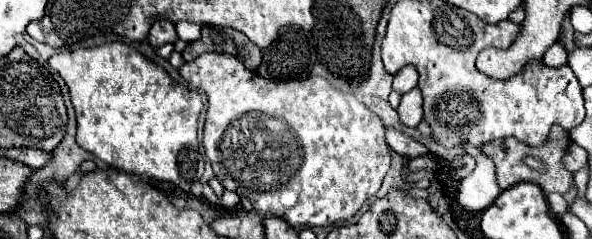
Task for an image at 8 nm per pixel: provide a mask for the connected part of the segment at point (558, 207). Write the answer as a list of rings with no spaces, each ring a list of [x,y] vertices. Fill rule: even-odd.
[[[551,193],[551,195],[547,195],[547,201],[549,201],[551,215],[553,215],[555,219],[559,219],[559,221],[561,221],[563,213],[567,211],[567,203],[565,203],[563,195],[559,195],[559,193]]]

